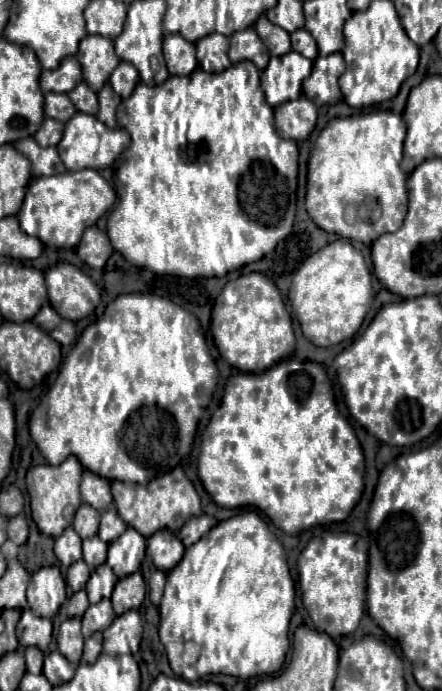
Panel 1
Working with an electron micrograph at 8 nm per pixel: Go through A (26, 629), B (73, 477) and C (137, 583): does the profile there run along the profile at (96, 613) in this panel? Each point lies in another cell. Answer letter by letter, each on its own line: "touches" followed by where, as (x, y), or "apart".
A: apart
B: apart
C: touches (112, 607)

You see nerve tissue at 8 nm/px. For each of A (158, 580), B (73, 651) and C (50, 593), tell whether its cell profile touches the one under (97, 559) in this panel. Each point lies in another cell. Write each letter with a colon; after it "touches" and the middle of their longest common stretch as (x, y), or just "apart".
A: apart
B: apart
C: apart

